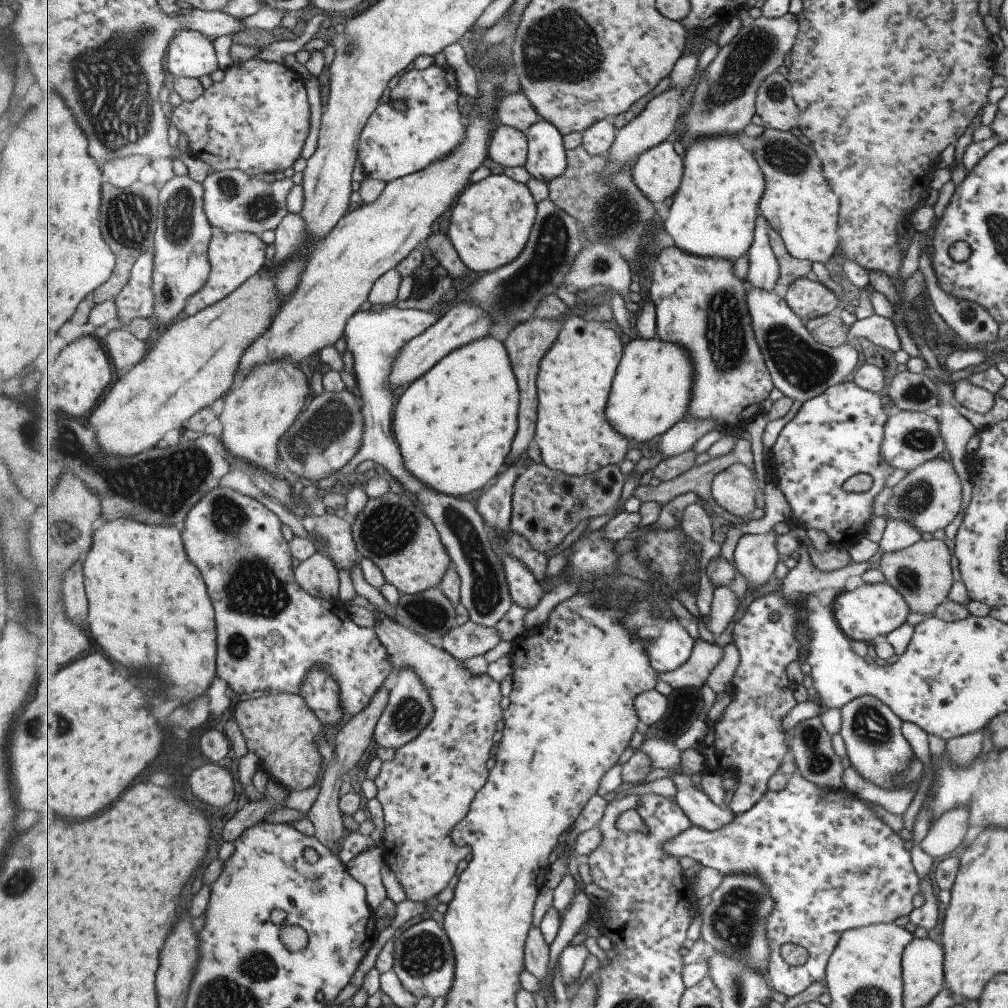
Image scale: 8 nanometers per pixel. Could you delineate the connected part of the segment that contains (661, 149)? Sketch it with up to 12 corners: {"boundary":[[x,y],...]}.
{"boundary":[[673,140],[634,163],[638,186],[658,204],[675,198],[685,159]]}

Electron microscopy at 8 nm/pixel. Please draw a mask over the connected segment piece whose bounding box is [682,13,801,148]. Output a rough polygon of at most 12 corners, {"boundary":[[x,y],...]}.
{"boundary":[[763,15],[722,48],[682,121],[688,148],[752,124],[800,16]]}

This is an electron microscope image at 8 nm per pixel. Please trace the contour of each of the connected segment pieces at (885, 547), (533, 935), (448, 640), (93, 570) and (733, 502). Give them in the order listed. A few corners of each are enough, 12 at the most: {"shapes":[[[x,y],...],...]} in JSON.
{"shapes":[[[886,516],[880,554],[906,548],[921,539],[910,521]],[[533,926],[527,943],[527,970],[541,980],[550,966],[550,943]],[[470,620],[453,628],[443,647],[467,664],[494,650],[498,627]],[[105,521],[90,630],[186,704],[218,676],[216,610],[183,531]],[[742,463],[717,474],[716,502],[736,516],[758,508],[756,473]]]}

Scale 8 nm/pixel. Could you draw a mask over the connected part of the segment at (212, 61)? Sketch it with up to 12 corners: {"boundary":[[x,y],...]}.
{"boundary":[[192,28],[170,45],[170,70],[202,78],[218,70],[213,39]]}

